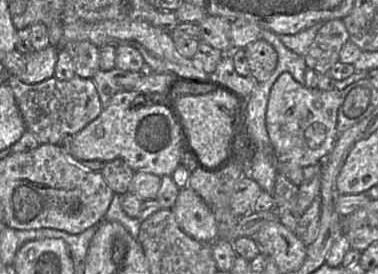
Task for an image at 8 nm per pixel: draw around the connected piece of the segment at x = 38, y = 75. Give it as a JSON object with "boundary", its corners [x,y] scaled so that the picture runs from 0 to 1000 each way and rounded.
{"boundary":[[[127,168],[108,186],[63,197],[69,241],[58,266],[42,281],[63,303],[101,303],[140,281],[143,248],[153,208],[153,179]]]}

